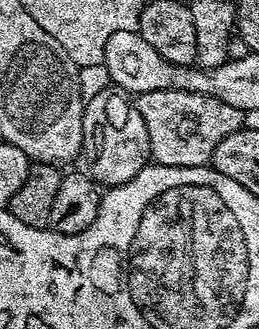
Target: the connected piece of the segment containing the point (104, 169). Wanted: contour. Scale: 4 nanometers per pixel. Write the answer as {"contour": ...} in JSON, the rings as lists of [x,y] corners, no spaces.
{"contour":[[[105,87],[99,93],[89,94],[82,111],[82,152],[86,157],[85,168],[90,178],[102,187],[113,187],[128,183],[151,160],[148,143],[148,127],[144,127],[144,119],[140,119],[137,104],[127,94],[114,87]]]}

